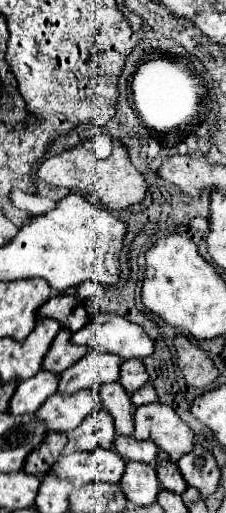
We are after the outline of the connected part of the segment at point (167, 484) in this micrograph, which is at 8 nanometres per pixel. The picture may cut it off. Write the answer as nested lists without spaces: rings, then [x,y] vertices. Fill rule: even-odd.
[[[160,452],[158,458],[156,458],[156,474],[158,474],[158,482],[160,482],[162,488],[168,490],[168,492],[182,494],[182,492],[188,488],[188,486],[184,484],[184,478],[180,476],[178,466],[172,464],[164,452]]]

